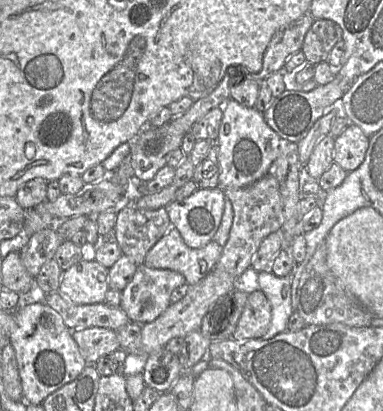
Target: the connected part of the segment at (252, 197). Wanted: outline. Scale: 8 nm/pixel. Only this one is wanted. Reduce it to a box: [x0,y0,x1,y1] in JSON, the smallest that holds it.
[213,173,284,277]

